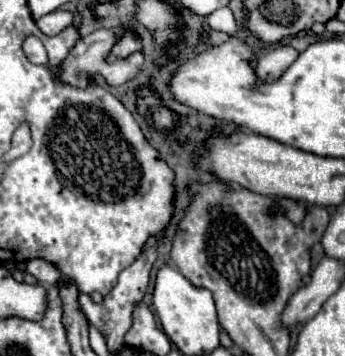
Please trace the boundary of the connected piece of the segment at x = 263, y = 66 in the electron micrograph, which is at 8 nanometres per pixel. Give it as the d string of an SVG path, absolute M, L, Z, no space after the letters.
M290 46L270 50L268 54L264 54L258 60L256 80L258 82L274 82L276 78L280 78L280 74L284 74L284 70L288 70L288 66L296 58L298 58L298 52L294 48L290 48Z

